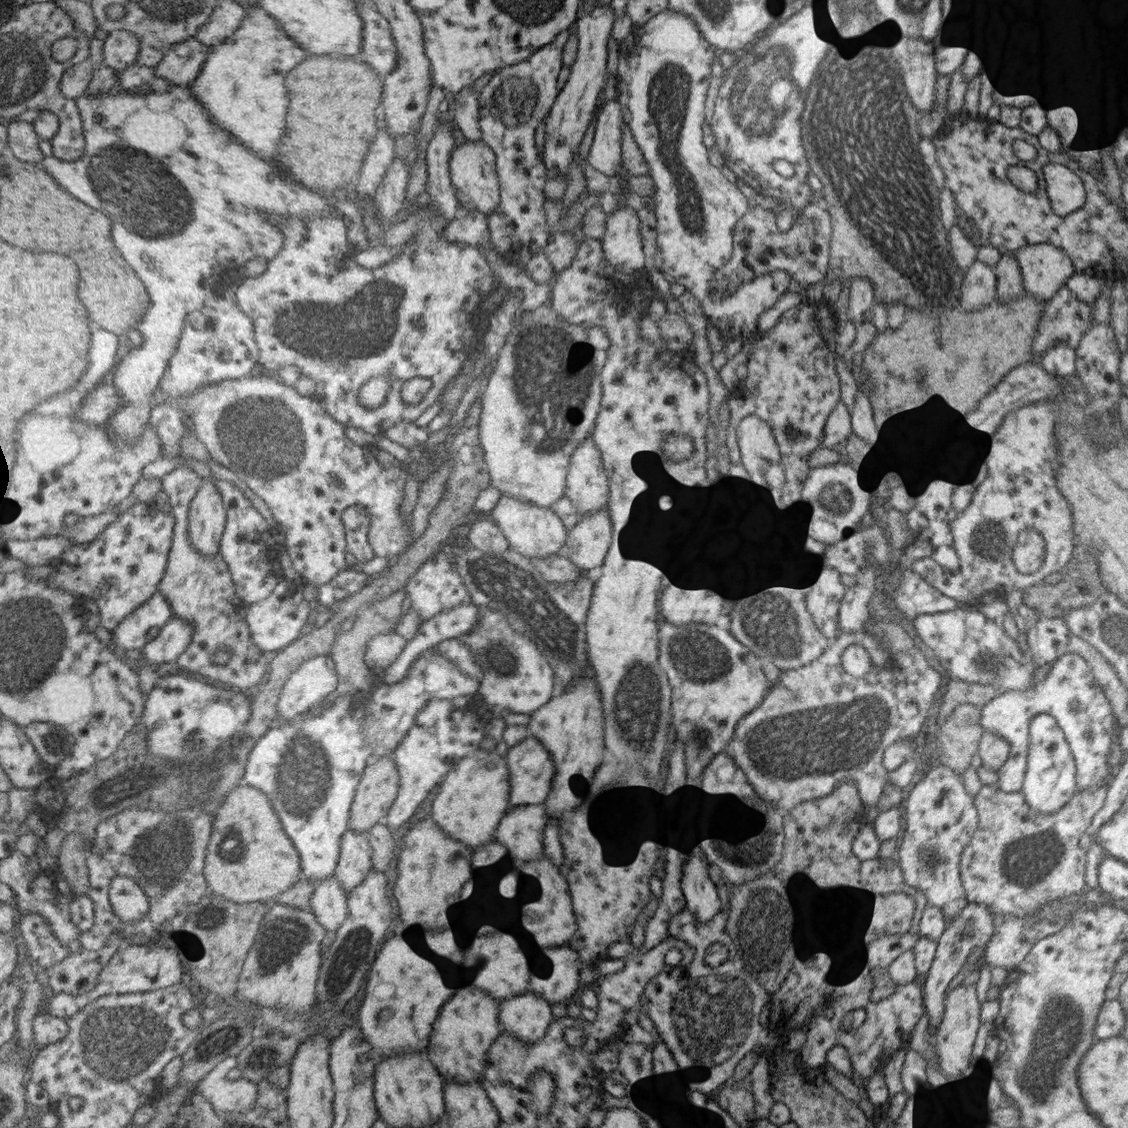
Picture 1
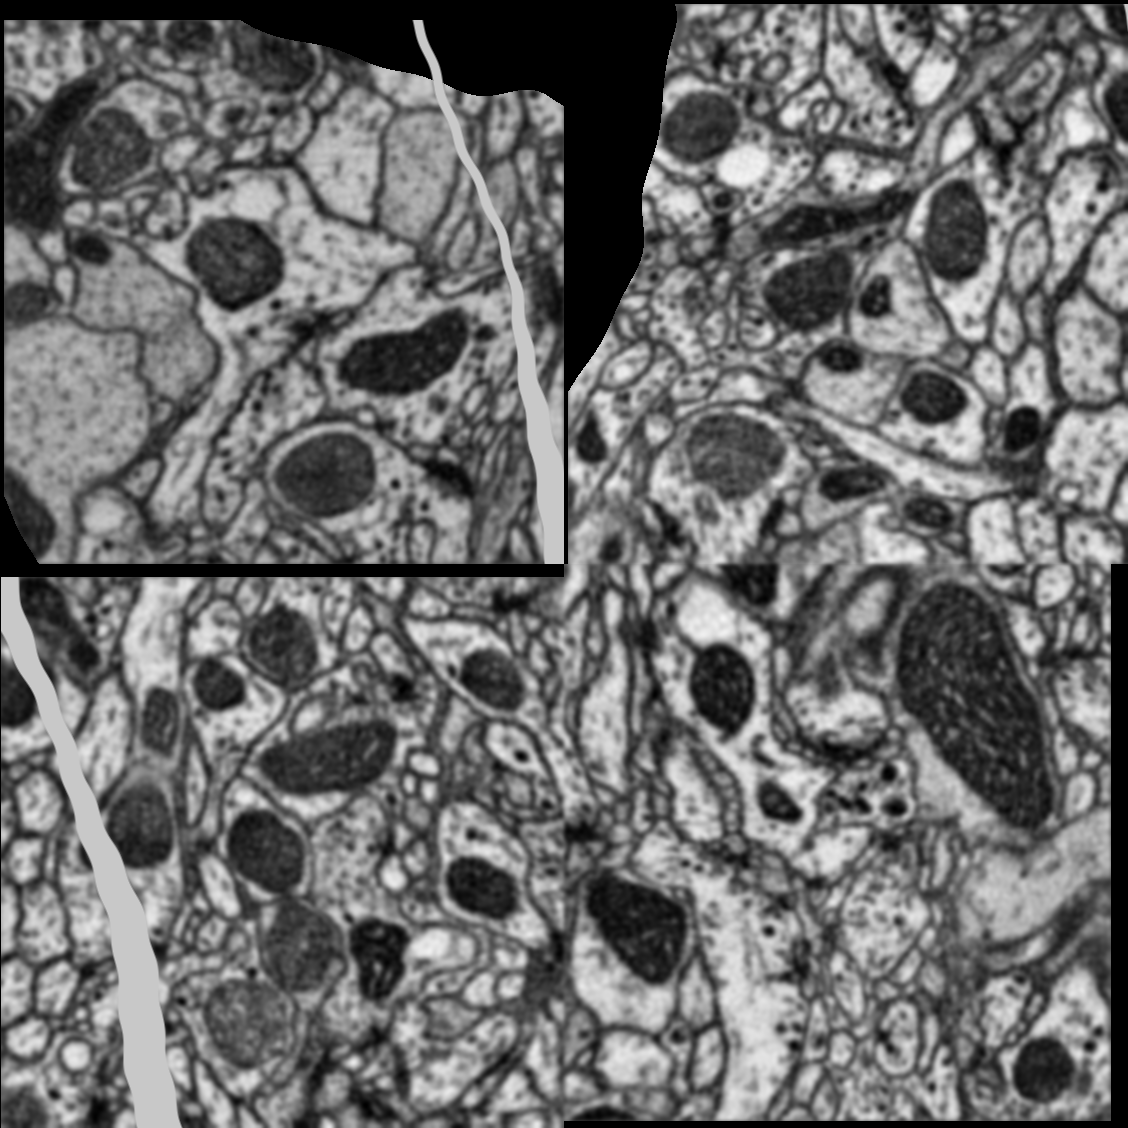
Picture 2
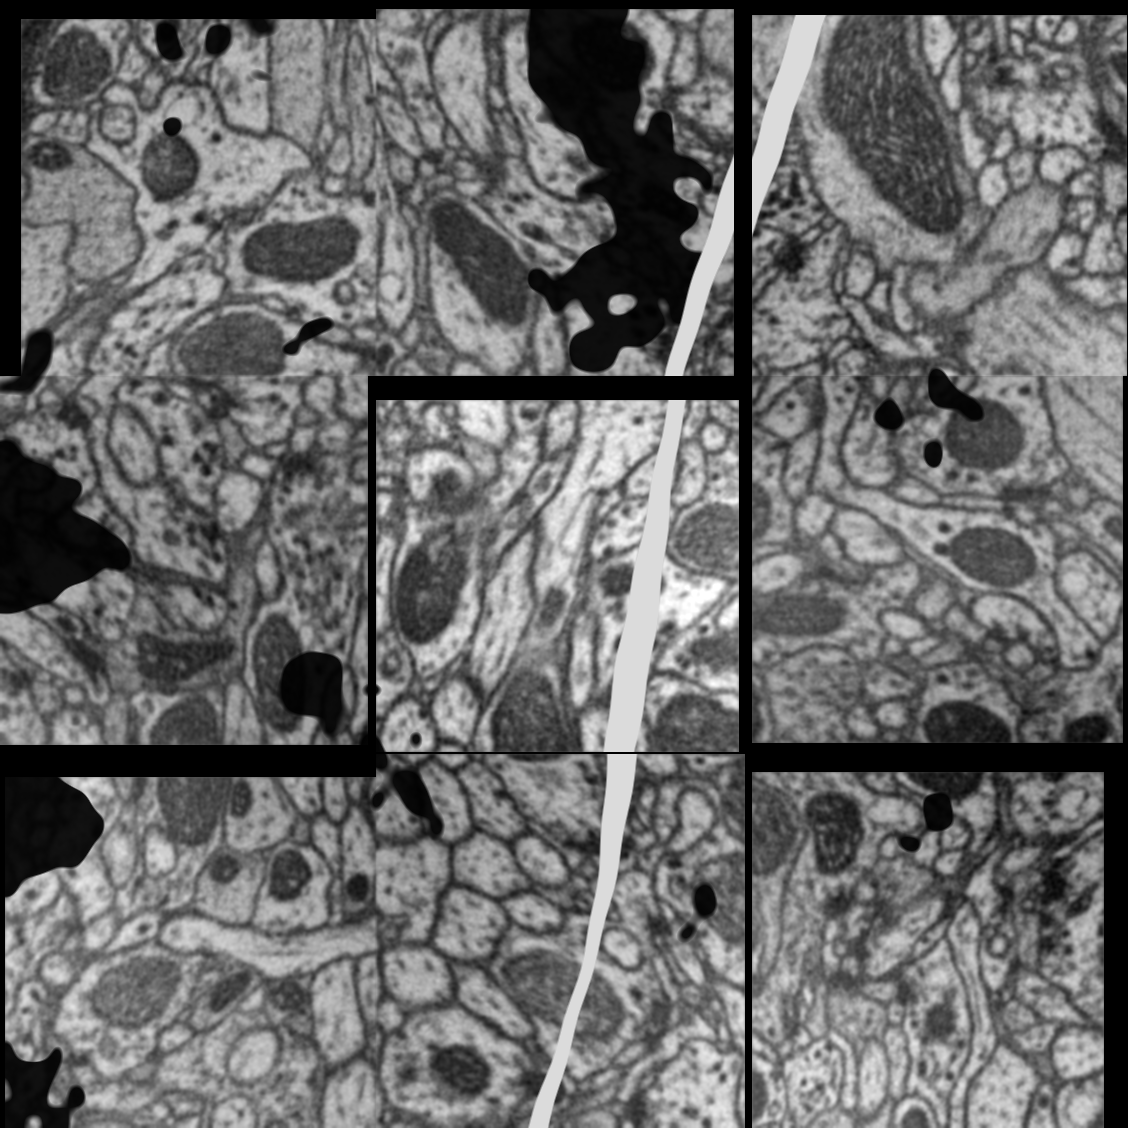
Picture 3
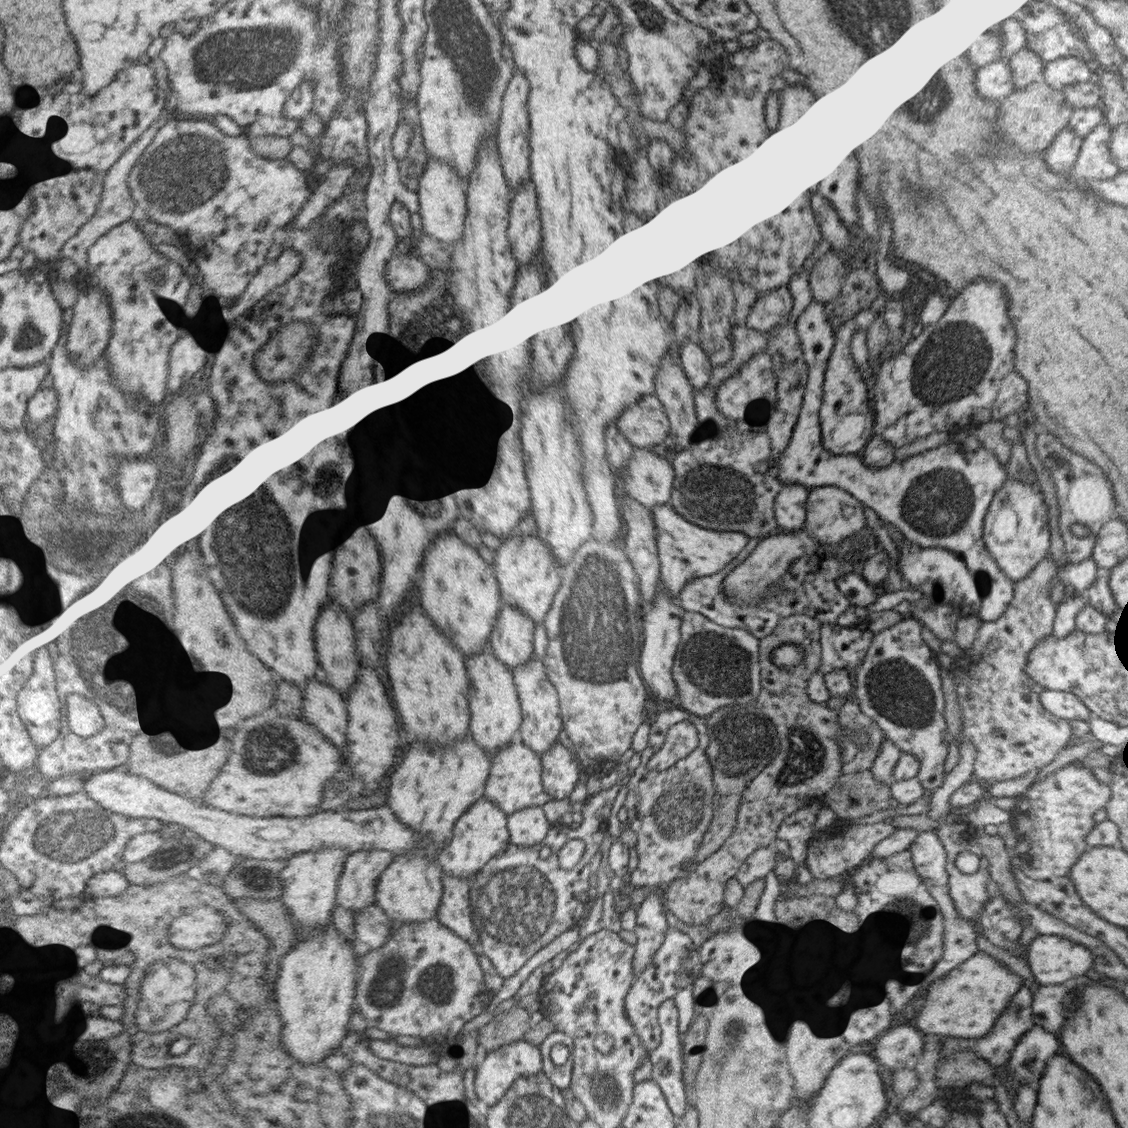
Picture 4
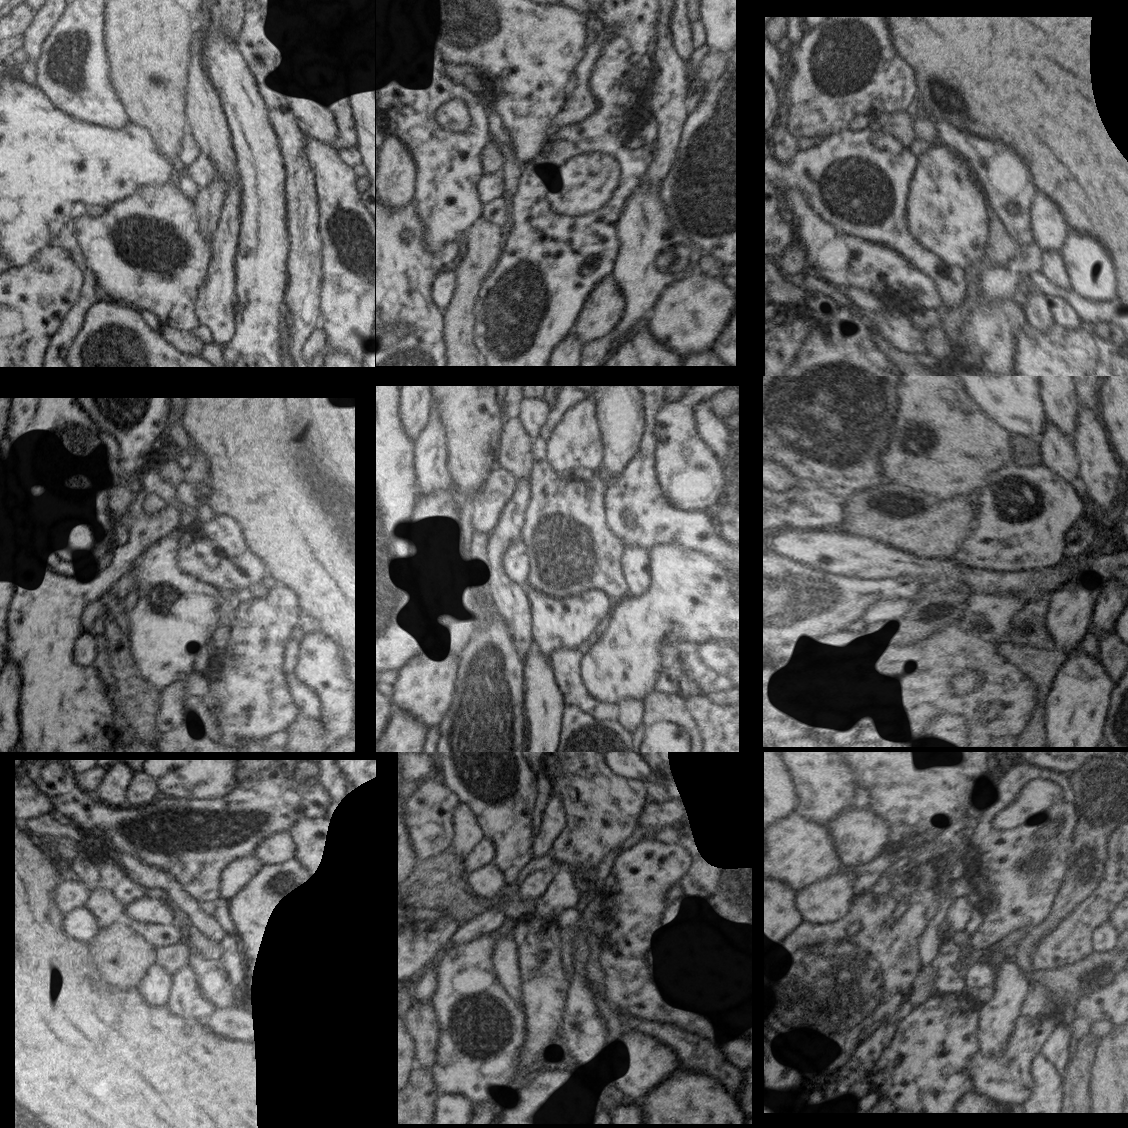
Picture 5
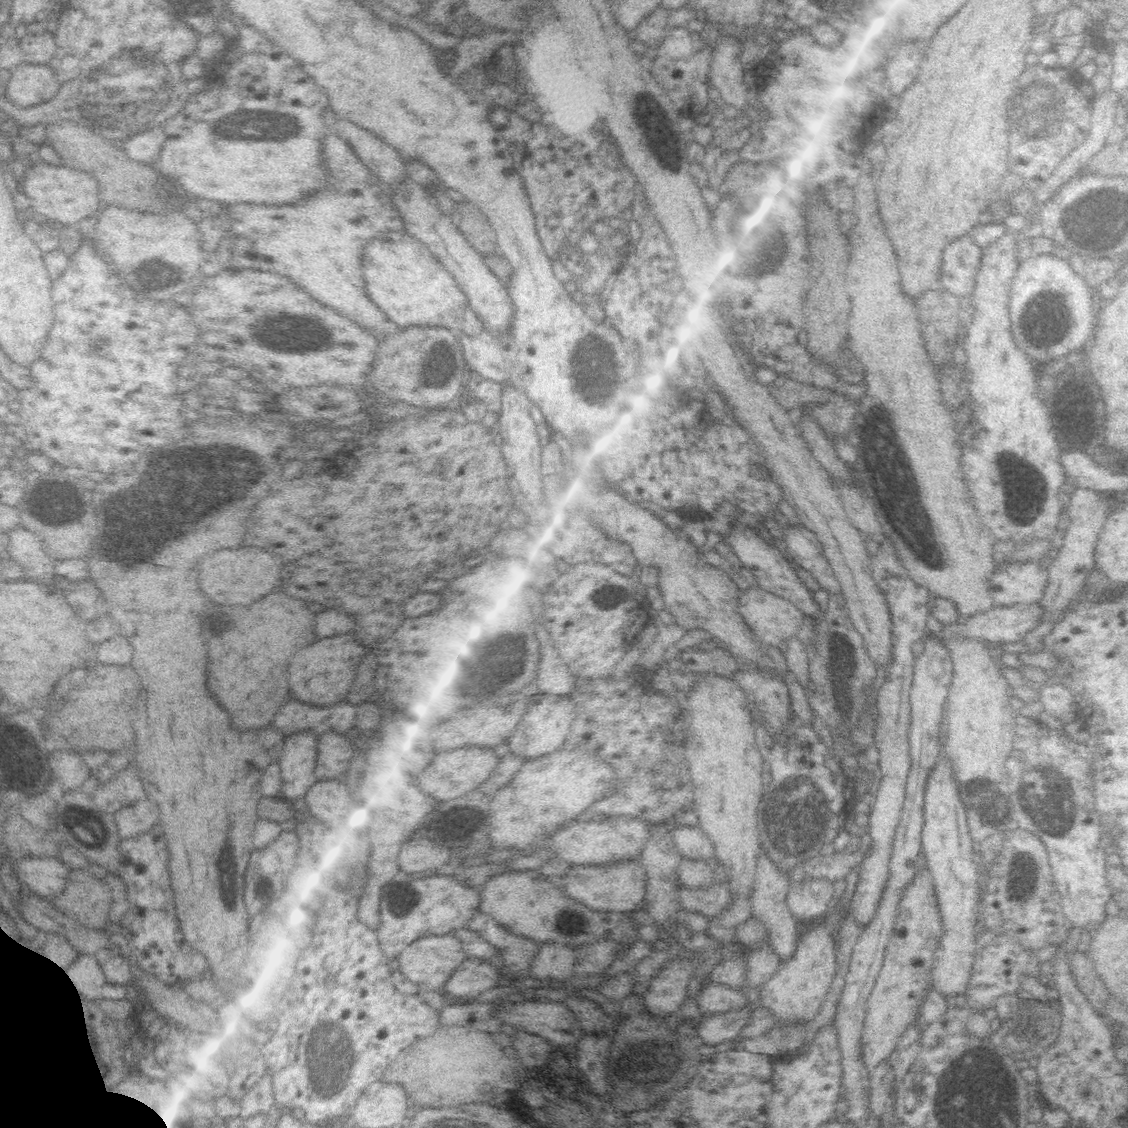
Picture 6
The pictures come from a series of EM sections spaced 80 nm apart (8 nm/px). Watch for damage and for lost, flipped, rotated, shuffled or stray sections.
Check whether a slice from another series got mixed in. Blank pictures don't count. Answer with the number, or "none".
6

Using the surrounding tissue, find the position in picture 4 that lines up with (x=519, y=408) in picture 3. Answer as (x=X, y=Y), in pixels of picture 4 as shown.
(x=479, y=219)

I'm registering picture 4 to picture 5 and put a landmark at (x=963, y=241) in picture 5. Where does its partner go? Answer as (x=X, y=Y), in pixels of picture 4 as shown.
(x=1023, y=552)

